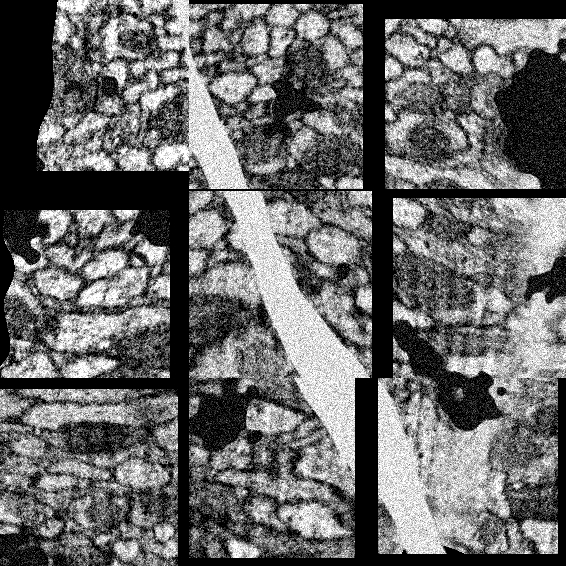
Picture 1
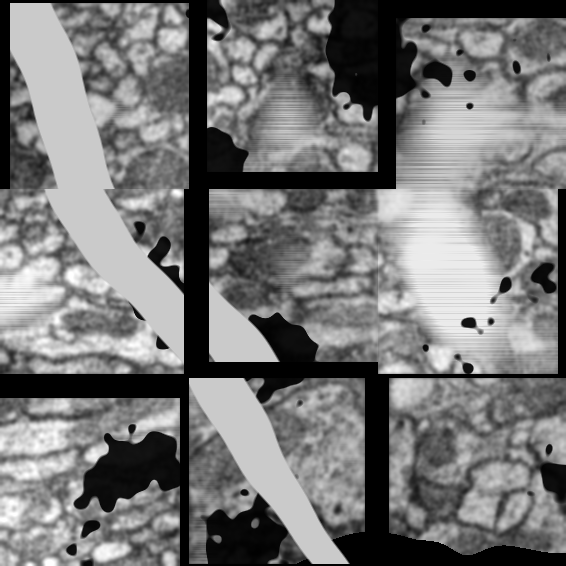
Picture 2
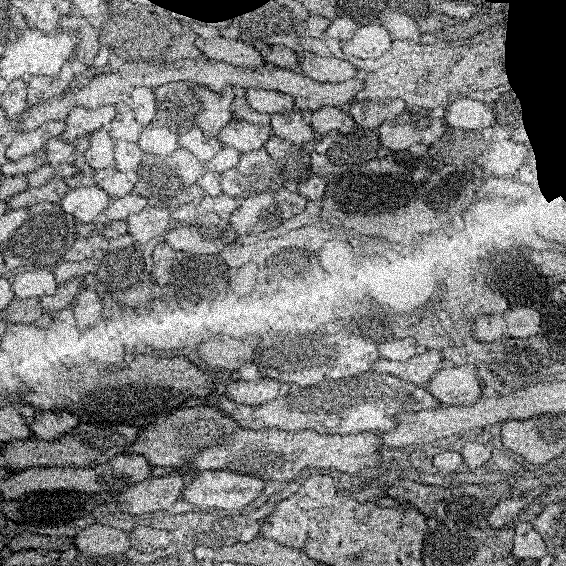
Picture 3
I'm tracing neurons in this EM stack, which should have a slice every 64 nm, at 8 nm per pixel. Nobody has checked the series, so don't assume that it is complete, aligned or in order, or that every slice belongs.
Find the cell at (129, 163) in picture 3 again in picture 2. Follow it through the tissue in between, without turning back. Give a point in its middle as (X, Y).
(139, 55)

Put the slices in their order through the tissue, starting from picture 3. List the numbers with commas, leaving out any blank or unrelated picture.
3, 1, 2

